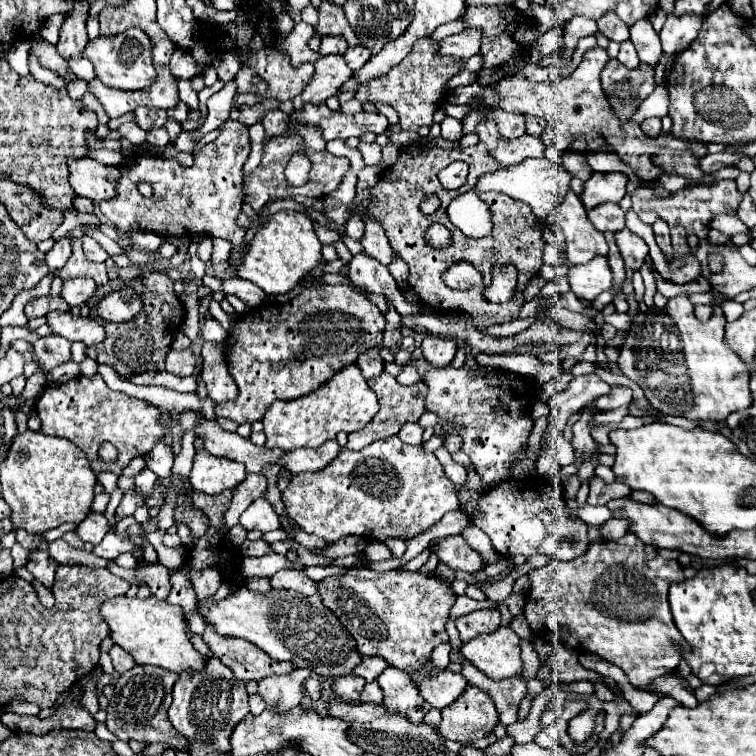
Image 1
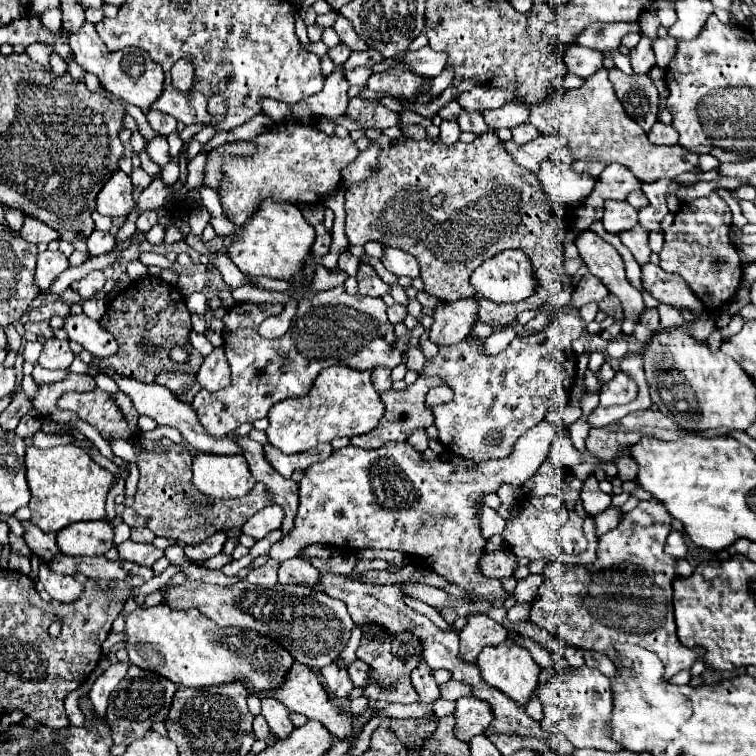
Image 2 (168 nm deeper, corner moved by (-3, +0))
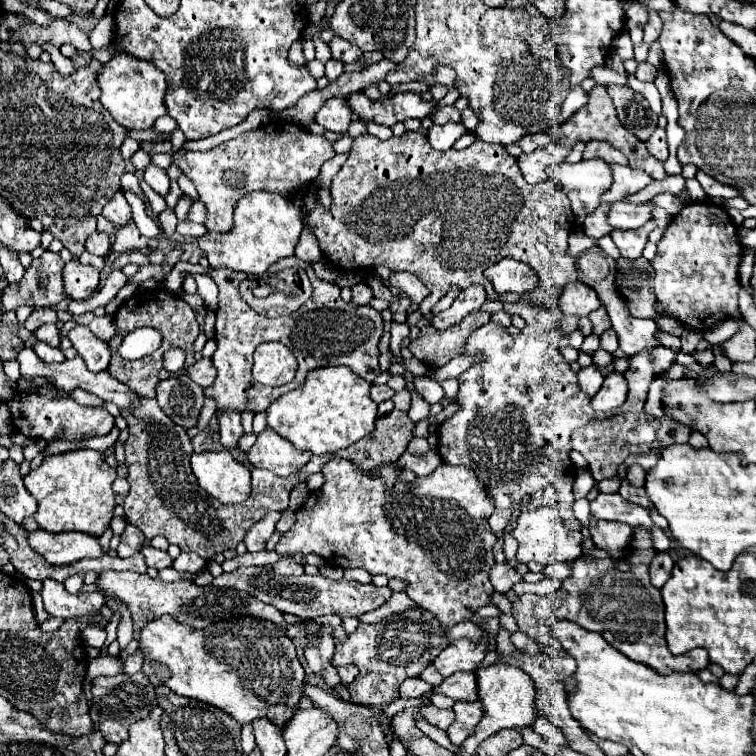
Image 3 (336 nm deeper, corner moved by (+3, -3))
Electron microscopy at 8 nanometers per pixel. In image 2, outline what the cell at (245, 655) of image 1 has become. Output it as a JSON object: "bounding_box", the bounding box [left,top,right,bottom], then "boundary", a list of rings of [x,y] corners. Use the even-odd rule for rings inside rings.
{"bounding_box":[270,662,376,738],"boundary":[[[294,662],[294,664],[292,664],[292,670],[288,670],[288,678],[284,678],[284,686],[280,686],[280,690],[272,690],[270,696],[278,698],[278,700],[280,700],[282,704],[286,704],[292,712],[302,712],[302,714],[306,714],[308,718],[318,720],[320,724],[324,724],[324,726],[326,726],[334,736],[338,736],[338,738],[348,738],[348,736],[352,736],[352,732],[354,732],[358,726],[362,726],[370,716],[376,714],[376,710],[370,706],[366,712],[360,714],[358,724],[352,726],[352,724],[350,724],[350,718],[352,718],[350,712],[336,708],[336,706],[328,700],[328,694],[324,692],[322,684],[318,682],[318,676],[314,674],[314,670],[308,668],[308,666],[304,666],[304,664],[298,664],[298,662]]]}

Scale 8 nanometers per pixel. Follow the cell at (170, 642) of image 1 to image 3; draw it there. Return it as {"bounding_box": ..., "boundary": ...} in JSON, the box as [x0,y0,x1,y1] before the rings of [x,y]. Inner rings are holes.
{"bounding_box":[140,615,304,727],"boundary":[[[170,615],[150,621],[140,633],[140,647],[144,651],[142,673],[154,685],[166,685],[182,697],[190,697],[208,705],[214,705],[238,723],[246,725],[258,717],[266,717],[278,727],[286,727],[292,719],[300,699],[304,683],[304,667],[296,655],[294,643],[288,639],[286,629],[256,617],[238,617],[236,621],[218,621],[204,629],[192,629],[174,621]]]}

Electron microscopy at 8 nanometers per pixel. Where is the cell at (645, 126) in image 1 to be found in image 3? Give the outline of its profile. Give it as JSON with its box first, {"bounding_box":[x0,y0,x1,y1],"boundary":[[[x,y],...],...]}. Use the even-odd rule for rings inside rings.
{"bounding_box":[646,127,668,161],"boundary":[[[658,127],[654,131],[654,135],[650,137],[650,141],[646,143],[648,151],[658,159],[658,161],[666,161],[668,159],[668,145],[666,145],[666,131],[662,127]]]}

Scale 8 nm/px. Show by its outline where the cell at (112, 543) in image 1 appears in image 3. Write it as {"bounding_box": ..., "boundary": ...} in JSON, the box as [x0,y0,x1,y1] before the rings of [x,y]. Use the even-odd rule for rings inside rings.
{"bounding_box":[142,547,172,569],"boundary":[[[142,547],[142,555],[146,557],[146,565],[154,567],[154,569],[166,569],[172,567],[172,557],[168,555],[168,551],[160,551],[154,547]]]}

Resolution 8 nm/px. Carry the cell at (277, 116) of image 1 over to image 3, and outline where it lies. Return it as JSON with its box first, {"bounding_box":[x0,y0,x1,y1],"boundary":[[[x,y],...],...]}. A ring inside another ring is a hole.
{"bounding_box":[178,175,198,201],"boundary":[[[180,175],[178,185],[180,185],[180,189],[182,189],[182,193],[184,193],[186,197],[190,197],[192,201],[196,201],[196,199],[198,199],[198,191],[196,191],[194,183],[192,183],[192,181],[190,181],[186,175]]]}

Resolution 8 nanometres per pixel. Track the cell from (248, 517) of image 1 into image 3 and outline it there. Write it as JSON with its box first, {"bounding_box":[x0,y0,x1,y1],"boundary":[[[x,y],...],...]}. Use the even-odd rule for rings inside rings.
{"bounding_box":[244,513,280,551],"boundary":[[[268,513],[262,521],[258,521],[244,537],[248,551],[264,551],[266,541],[272,537],[276,523],[280,521],[280,513]]]}

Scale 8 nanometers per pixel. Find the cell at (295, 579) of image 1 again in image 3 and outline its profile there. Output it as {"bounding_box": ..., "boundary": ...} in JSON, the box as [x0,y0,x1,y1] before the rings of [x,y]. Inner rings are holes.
{"bounding_box":[272,555,304,575],"boundary":[[[284,555],[284,557],[280,557],[274,565],[272,565],[272,569],[274,569],[274,573],[278,573],[278,575],[302,575],[304,573],[304,567],[300,565],[300,563],[296,563],[292,557],[288,557],[288,555]]]}

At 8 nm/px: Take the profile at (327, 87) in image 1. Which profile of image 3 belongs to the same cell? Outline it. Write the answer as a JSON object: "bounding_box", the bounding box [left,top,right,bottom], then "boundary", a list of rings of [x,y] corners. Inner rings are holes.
{"bounding_box":[316,97,352,135],"boundary":[[[342,97],[328,99],[328,101],[324,103],[324,107],[316,113],[316,121],[318,121],[324,129],[328,129],[328,131],[346,135],[348,125],[350,125],[350,121],[352,121],[352,111],[344,105],[344,99],[342,99]]]}

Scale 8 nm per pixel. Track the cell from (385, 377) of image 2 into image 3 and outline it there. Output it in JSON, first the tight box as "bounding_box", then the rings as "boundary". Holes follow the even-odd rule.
{"bounding_box":[370,385,394,403],"boundary":[[[374,385],[372,391],[370,391],[370,395],[372,395],[372,399],[374,399],[376,403],[382,403],[382,401],[392,399],[394,391],[392,391],[388,385]]]}

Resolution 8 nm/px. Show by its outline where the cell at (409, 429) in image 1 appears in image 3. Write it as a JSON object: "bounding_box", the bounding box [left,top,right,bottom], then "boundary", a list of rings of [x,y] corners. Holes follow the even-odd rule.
{"bounding_box":[408,439,430,455],"boundary":[[[412,439],[408,445],[408,453],[412,455],[426,455],[430,451],[430,445],[426,439]]]}

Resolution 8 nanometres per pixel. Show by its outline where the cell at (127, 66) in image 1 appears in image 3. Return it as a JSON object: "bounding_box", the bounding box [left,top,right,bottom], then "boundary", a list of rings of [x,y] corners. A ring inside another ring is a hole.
{"bounding_box":[98,53,166,129],"boundary":[[[128,53],[114,55],[112,61],[108,61],[98,75],[98,83],[102,89],[100,103],[108,113],[124,125],[126,129],[148,129],[154,125],[154,121],[162,115],[166,115],[166,79],[152,61],[142,61],[138,57],[130,57]]]}

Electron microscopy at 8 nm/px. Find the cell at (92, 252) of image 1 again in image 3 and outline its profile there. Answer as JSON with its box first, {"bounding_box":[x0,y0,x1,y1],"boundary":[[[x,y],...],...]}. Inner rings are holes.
{"bounding_box":[86,231,110,257],"boundary":[[[94,231],[88,239],[86,239],[86,251],[90,251],[92,255],[100,255],[106,257],[110,251],[110,237],[106,233]]]}

